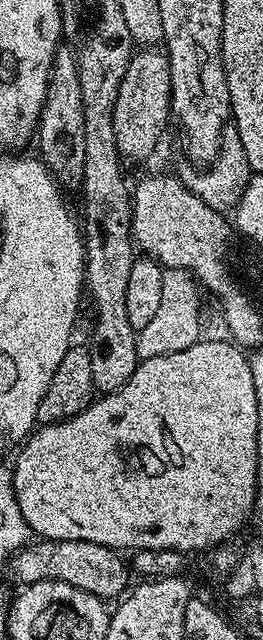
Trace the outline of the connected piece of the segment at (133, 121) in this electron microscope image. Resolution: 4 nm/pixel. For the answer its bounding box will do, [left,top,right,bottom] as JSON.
[113,46,171,161]

